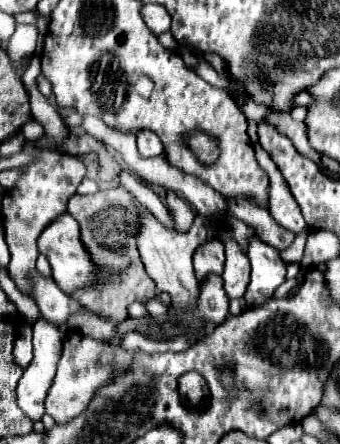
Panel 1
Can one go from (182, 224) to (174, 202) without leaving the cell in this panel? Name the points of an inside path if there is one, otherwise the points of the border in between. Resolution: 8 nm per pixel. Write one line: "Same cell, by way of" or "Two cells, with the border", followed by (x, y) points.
Same cell, by way of (181, 213)

